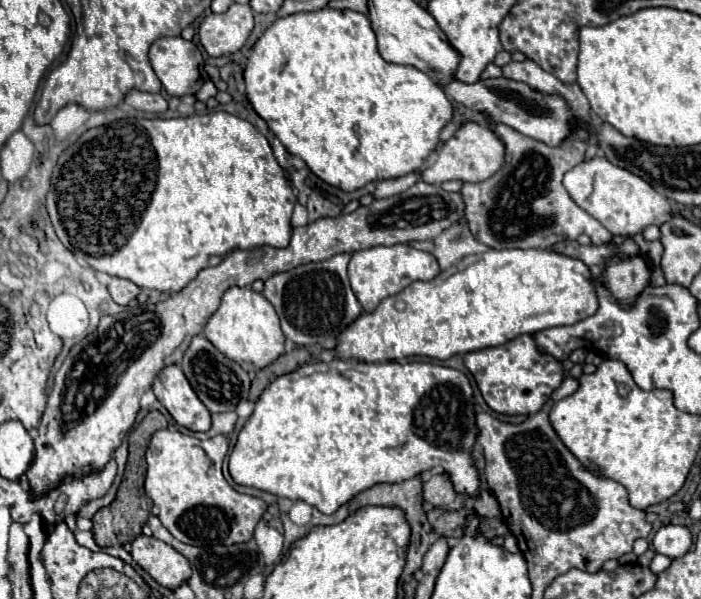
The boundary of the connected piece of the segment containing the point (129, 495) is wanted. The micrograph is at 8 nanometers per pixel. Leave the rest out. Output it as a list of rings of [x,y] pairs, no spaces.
[[[153,410],[149,412],[143,422],[133,428],[133,432],[129,434],[129,460],[127,460],[127,470],[125,470],[125,476],[123,476],[123,482],[119,486],[119,492],[117,492],[117,498],[113,500],[113,504],[109,506],[109,514],[95,514],[93,516],[93,536],[95,536],[95,542],[105,548],[105,546],[115,546],[115,544],[127,544],[127,542],[133,542],[139,534],[141,534],[141,528],[143,524],[147,522],[149,514],[151,514],[151,498],[145,494],[145,488],[143,488],[143,480],[145,480],[145,450],[149,446],[149,440],[153,436],[153,432],[161,430],[161,428],[167,428],[167,420],[161,412]]]

